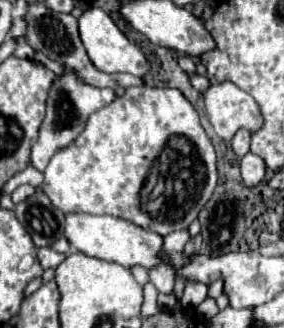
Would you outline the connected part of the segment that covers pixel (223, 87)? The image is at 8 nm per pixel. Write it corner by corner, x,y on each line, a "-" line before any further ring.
233,82
211,84
203,92
207,118
219,138
231,140
235,130
247,128
255,132
261,128
263,118
257,102
245,90
237,88

